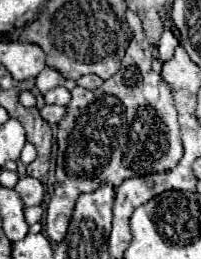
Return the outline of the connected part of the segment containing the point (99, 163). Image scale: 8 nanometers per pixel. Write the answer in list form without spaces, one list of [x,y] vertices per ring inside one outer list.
[[[141,22],[129,24],[133,28],[133,40],[127,46],[125,58],[121,62],[121,68],[115,76],[103,82],[97,90],[87,90],[81,86],[75,86],[71,90],[71,102],[67,106],[65,118],[57,126],[57,170],[55,170],[55,192],[47,206],[45,216],[45,230],[53,242],[61,242],[67,224],[71,220],[73,206],[77,202],[77,196],[83,192],[93,192],[99,188],[99,184],[111,182],[113,186],[119,186],[123,180],[133,176],[145,176],[151,172],[165,172],[171,170],[183,156],[181,146],[181,134],[179,134],[179,122],[177,122],[177,110],[173,106],[173,96],[169,90],[169,84],[151,70],[153,62],[153,46],[145,38],[141,30]]]

